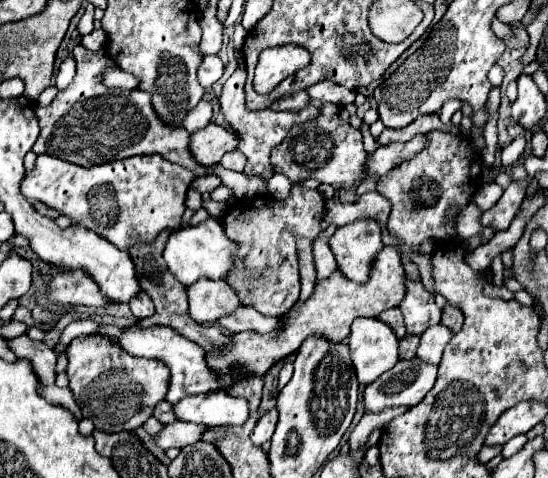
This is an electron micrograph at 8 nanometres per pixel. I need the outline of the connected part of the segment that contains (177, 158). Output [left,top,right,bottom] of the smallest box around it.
[32,44,208,176]

